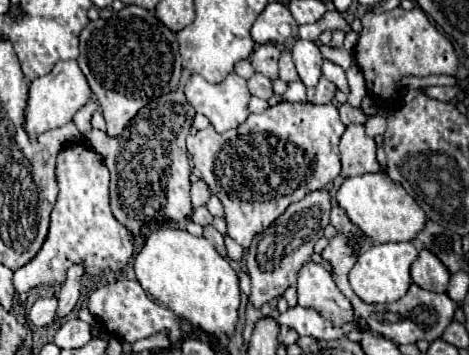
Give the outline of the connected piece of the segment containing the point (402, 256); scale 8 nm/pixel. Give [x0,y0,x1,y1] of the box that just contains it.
[349,242,419,304]

